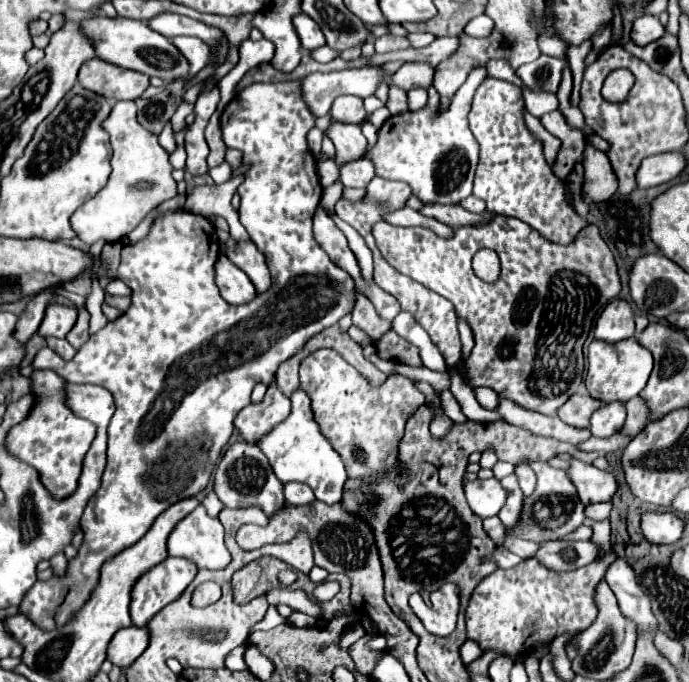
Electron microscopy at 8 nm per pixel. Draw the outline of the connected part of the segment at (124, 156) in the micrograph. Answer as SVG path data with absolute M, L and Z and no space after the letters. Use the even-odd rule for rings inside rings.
M116 102L110 116L102 122L102 128L110 134L112 174L100 194L80 206L70 218L72 230L84 244L94 244L98 240L122 240L142 222L142 218L150 210L154 210L164 200L176 196L176 182L172 178L168 152L158 144L156 134L144 130L138 124L134 102ZM142 182L146 182L148 188L140 188L138 184Z

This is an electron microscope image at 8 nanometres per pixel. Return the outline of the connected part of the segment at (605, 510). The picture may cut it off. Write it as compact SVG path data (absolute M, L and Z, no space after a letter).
M611 502L596 503L588 505L585 508L585 515L598 521L608 518L611 510L612 510Z

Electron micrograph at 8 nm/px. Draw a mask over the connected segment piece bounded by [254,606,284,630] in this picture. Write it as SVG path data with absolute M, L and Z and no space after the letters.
M270 606L268 612L266 612L266 616L264 616L264 620L258 622L258 624L254 626L254 630L272 630L272 628L278 626L280 622L284 622L284 618L278 614L276 606Z

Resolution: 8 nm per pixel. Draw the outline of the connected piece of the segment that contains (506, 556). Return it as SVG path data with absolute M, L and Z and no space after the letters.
M498 546L498 548L496 548L496 562L498 562L498 566L502 566L502 568L512 568L512 566L520 564L522 558L520 558L520 556L514 556L512 552L508 552L508 550L504 550L502 546Z

